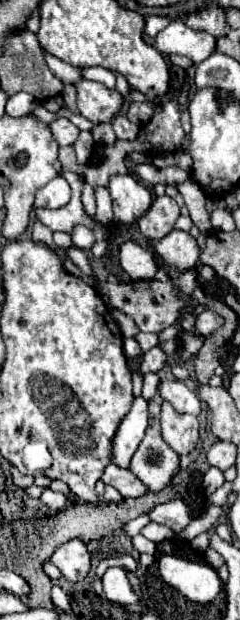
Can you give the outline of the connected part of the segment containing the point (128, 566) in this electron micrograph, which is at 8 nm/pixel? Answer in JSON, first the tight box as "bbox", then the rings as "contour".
{"bbox":[95,555,137,580],"contour":[[[125,555],[120,557],[111,557],[102,560],[95,572],[95,580],[101,579],[105,571],[109,567],[120,567],[126,571],[135,571],[137,568],[137,561],[131,555]]]}

